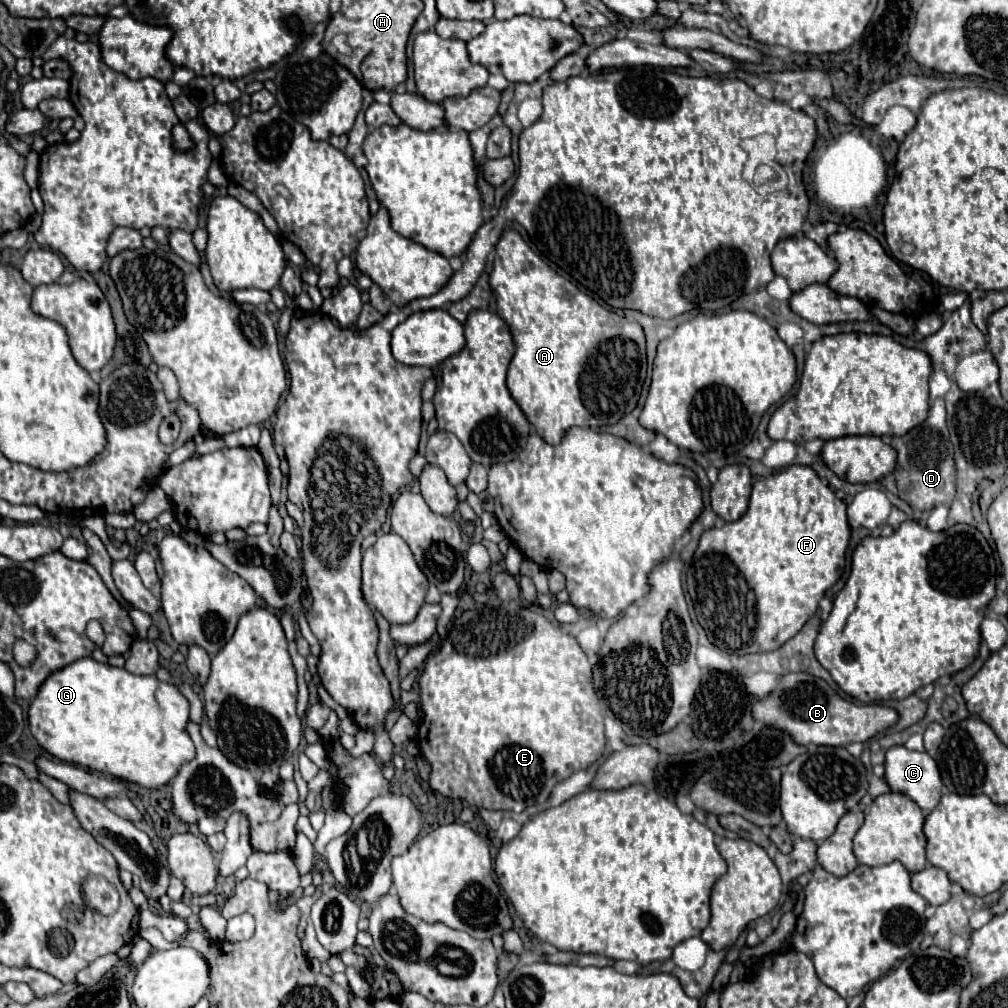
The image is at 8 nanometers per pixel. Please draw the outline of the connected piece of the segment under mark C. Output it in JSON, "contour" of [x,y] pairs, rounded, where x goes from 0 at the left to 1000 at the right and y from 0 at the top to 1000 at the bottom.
{"contour":[[[887,740],[879,746],[879,776],[883,784],[903,790],[917,806],[925,806],[935,790],[935,772],[927,752],[919,746],[907,746],[899,740]]]}

